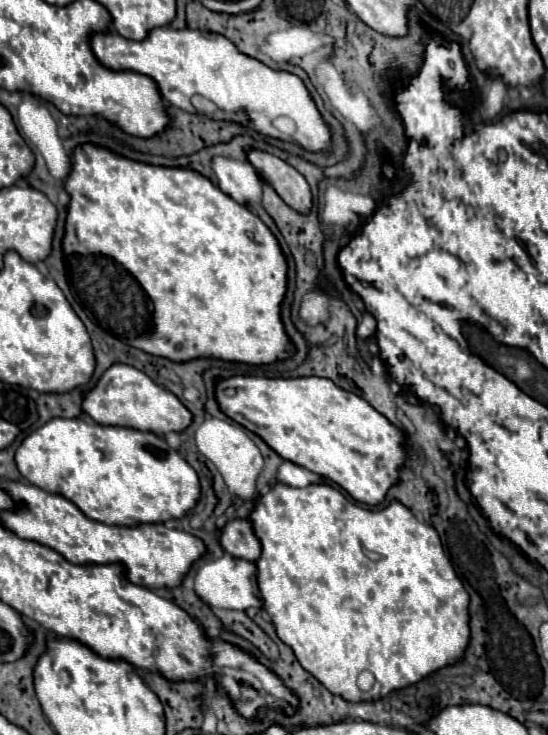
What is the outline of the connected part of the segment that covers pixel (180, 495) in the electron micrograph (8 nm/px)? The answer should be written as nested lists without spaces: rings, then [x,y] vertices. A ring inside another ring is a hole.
[[[52,418],[42,428],[26,436],[16,450],[16,466],[28,482],[42,490],[48,490],[50,494],[68,498],[88,518],[102,524],[160,524],[170,518],[186,516],[200,498],[198,474],[176,450],[166,444],[162,436],[132,428],[100,426],[84,418]]]

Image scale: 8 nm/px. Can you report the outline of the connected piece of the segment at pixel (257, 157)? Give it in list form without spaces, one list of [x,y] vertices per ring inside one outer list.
[[[250,150],[248,160],[264,178],[264,182],[268,182],[292,210],[300,214],[310,214],[312,192],[306,178],[298,170],[294,170],[290,164],[282,162],[280,158],[260,150]]]

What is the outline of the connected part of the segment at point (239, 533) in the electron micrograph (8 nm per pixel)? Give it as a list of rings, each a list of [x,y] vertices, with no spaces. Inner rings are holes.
[[[236,518],[228,522],[222,528],[220,544],[234,558],[242,558],[242,560],[260,558],[260,540],[256,538],[256,532],[252,530],[252,524],[248,520]]]

